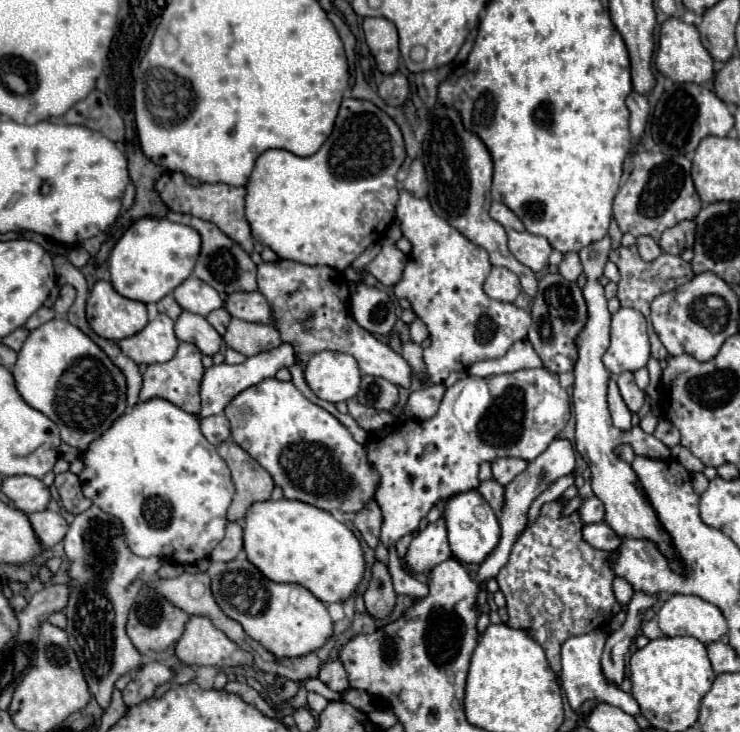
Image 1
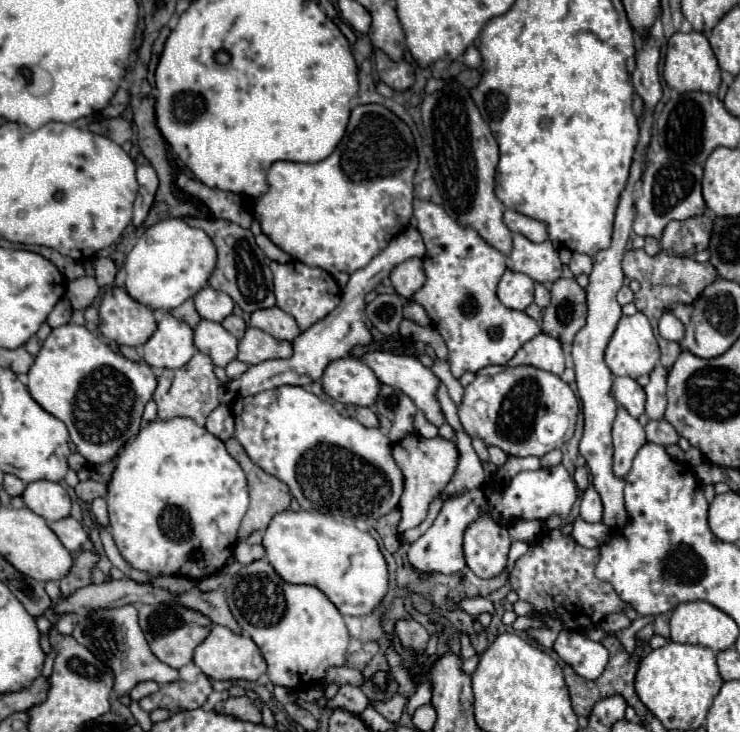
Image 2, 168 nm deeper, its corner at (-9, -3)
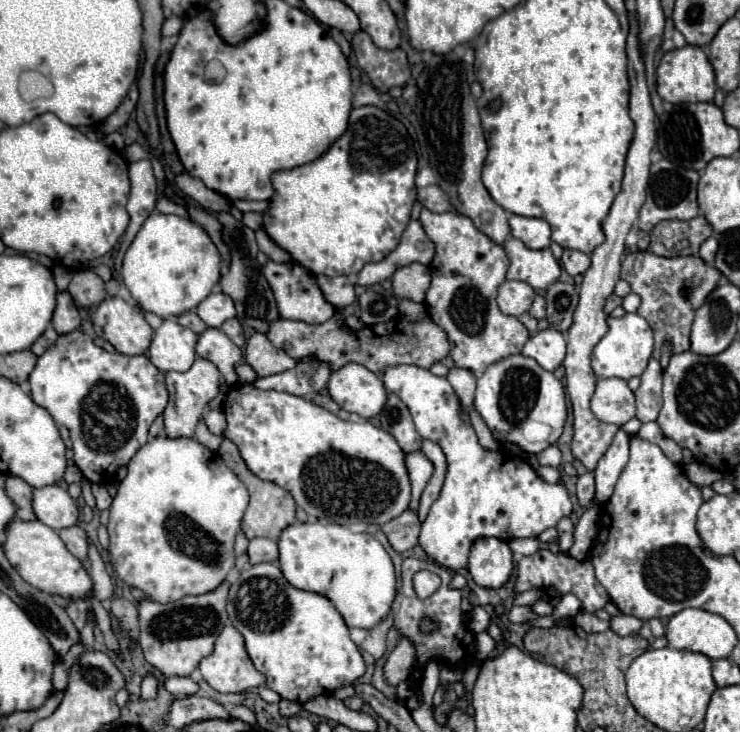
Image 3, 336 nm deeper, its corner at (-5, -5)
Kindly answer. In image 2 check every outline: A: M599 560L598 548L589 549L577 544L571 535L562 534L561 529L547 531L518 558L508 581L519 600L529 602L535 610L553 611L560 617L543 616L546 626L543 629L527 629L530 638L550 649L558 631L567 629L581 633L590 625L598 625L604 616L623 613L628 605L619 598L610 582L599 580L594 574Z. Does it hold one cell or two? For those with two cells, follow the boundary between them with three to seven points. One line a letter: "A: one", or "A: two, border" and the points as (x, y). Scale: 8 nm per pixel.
A: one

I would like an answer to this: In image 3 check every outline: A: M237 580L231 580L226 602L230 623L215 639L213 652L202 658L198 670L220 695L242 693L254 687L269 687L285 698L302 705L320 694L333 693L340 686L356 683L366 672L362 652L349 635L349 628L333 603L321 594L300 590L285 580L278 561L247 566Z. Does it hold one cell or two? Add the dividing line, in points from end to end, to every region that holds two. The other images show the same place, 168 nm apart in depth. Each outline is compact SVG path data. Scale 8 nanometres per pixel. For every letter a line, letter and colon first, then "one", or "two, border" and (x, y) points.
A: two, border (229, 624), (242, 636), (246, 652), (254, 667), (264, 677), (266, 684)

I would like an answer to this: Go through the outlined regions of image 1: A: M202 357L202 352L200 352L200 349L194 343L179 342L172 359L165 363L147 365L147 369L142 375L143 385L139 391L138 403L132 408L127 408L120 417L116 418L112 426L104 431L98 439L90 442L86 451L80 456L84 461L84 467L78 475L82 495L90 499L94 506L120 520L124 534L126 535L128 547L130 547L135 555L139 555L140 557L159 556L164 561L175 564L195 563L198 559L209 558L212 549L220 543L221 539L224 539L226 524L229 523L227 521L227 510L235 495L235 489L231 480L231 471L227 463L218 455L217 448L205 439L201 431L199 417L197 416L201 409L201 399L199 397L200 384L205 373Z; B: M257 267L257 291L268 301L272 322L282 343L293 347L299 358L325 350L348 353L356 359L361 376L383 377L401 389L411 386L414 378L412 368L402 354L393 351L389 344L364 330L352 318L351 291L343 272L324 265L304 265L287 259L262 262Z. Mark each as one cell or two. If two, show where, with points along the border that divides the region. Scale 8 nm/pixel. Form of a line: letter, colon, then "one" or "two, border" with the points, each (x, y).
A: two, border (138, 400), (143, 401), (152, 396), (159, 396), (196, 415)
B: one

